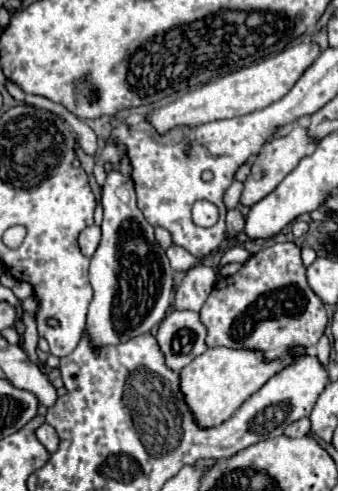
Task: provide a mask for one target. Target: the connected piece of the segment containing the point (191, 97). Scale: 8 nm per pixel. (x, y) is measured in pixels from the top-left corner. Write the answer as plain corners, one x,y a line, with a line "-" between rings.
300,42
292,48
286,48
254,66
248,68
240,68
236,72
230,72
214,82
208,82
184,96
180,96
178,100
174,100
168,106
162,106
154,112
150,112
146,118
154,124
154,128
164,134
174,126
198,126
198,124
206,124
206,122
214,122
214,120
222,120
222,118
234,118
234,116
242,116
248,114
252,110
260,110
276,100
280,100
284,94
288,94
288,90
296,84
296,80
304,74
304,70
320,56
320,46
316,42

